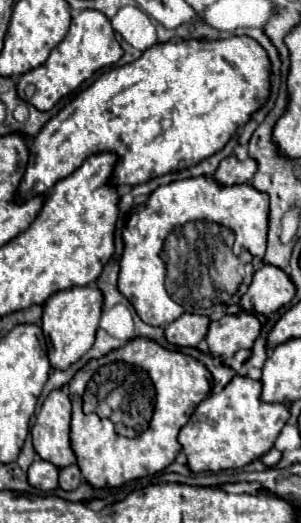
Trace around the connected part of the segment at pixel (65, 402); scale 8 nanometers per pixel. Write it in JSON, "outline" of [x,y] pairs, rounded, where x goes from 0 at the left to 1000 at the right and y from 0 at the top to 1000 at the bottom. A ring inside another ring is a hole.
{"outline":[[[173,746],[146,765],[120,811],[106,815],[106,845],[126,872],[186,895],[252,887],[233,857],[233,761],[213,746]]]}

